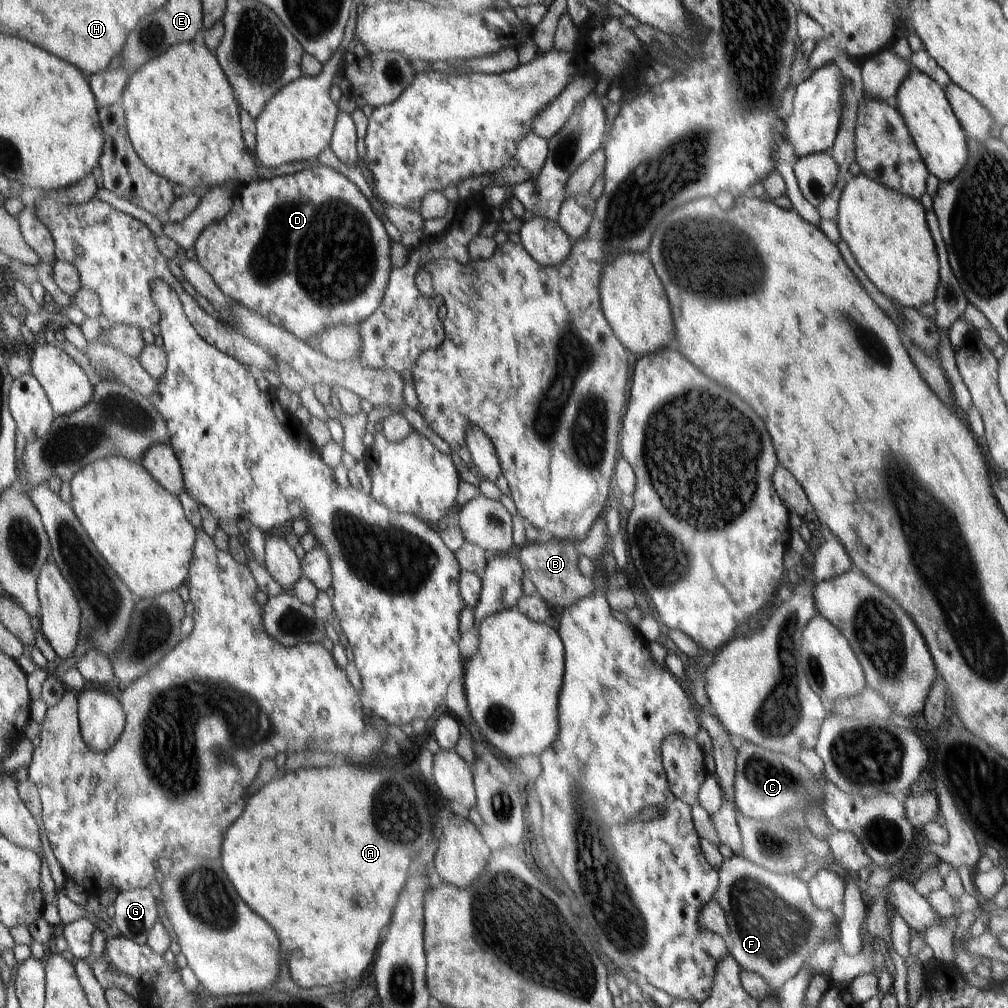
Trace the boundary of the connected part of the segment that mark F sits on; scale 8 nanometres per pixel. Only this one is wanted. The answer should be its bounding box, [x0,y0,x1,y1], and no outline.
[715,854,838,992]

